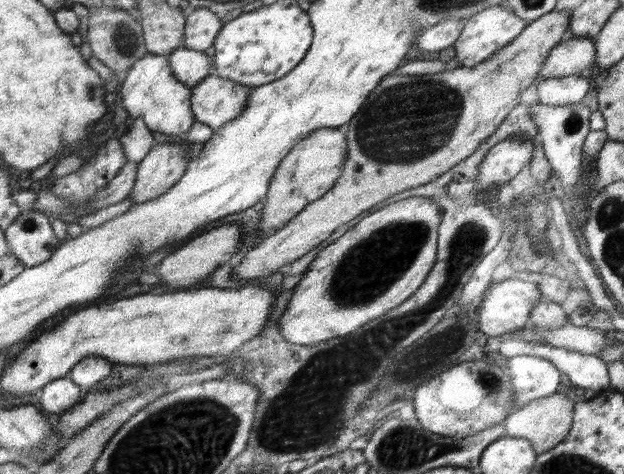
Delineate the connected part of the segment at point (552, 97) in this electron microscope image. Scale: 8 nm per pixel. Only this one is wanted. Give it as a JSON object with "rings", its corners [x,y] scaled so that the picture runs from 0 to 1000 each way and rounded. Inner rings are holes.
{"rings":[[[929,154],[899,165],[877,162],[864,171],[859,192],[870,219],[918,219],[933,213],[942,196],[942,165],[929,162]]]}

